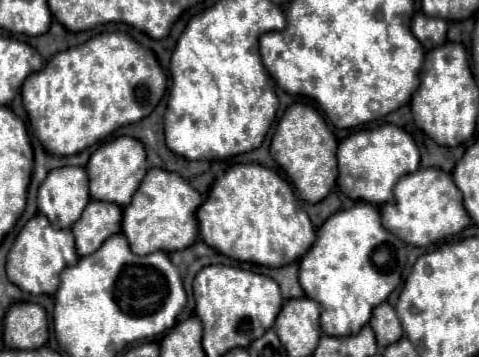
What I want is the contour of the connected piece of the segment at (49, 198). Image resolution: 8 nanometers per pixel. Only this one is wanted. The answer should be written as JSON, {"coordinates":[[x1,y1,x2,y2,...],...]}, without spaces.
{"coordinates":[[84,167,52,169,38,189,38,211,48,217,52,227,60,229,70,229,88,201,88,175]]}

